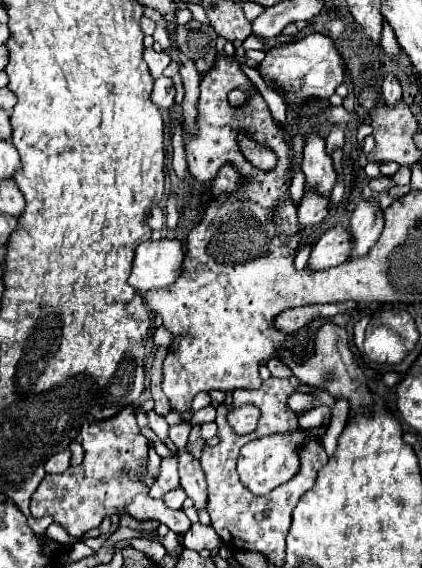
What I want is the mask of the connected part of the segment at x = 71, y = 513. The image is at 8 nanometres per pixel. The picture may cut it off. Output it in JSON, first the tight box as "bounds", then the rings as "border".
{"bounds":[30,407,192,539],"border":[[[132,407],[122,409],[108,421],[84,423],[80,437],[86,451],[82,465],[70,467],[60,475],[44,477],[30,499],[30,513],[34,517],[50,515],[66,529],[68,535],[76,539],[98,527],[106,515],[120,511],[130,513],[138,521],[154,519],[158,523],[166,523],[174,533],[186,533],[190,529],[192,523],[180,509],[168,509],[160,499],[152,499],[148,495],[148,487],[140,483],[140,477],[144,475],[148,463],[148,445],[146,437],[136,425]]]}

